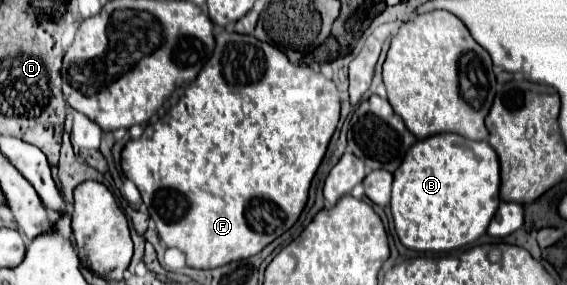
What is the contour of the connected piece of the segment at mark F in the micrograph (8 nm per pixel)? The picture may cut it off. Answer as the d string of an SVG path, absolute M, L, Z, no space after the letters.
M222 31L216 35L214 55L204 65L204 69L196 77L196 81L190 83L184 97L178 101L178 105L170 109L170 113L164 117L162 123L148 125L140 139L134 139L124 147L122 169L124 169L124 175L136 183L136 187L142 195L142 201L146 203L150 217L156 223L158 235L166 243L166 247L176 247L176 249L184 251L186 265L190 265L194 269L222 267L230 261L246 259L246 257L260 253L266 245L270 245L274 239L278 239L284 231L288 231L298 221L298 217L308 201L310 183L326 155L326 149L328 149L328 143L336 131L338 119L340 119L340 97L338 97L336 85L330 79L326 79L322 73L312 71L310 67L292 65L280 49L276 49L274 45L262 43L252 35Z

